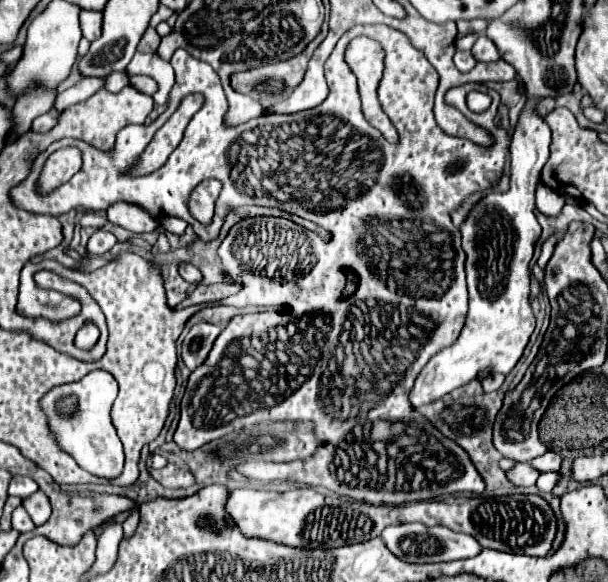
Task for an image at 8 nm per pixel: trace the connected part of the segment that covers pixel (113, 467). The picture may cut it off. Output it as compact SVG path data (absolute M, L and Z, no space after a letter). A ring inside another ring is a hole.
M94 370L86 378L74 382L74 384L66 384L66 386L58 386L58 388L50 390L42 400L49 427L60 448L70 454L81 468L95 476L102 476L102 478L120 476L122 466L124 466L122 442L118 440L116 430L110 422L112 398L108 400L108 390L110 390L110 394L114 392L112 390L114 386L110 382L114 382L110 374L106 374L102 370ZM104 376L106 376L106 384L102 380ZM66 396L78 398L76 410L72 412L70 418L64 418L58 412L58 402Z

